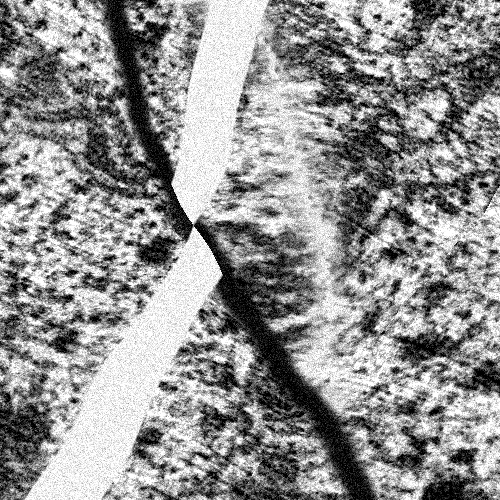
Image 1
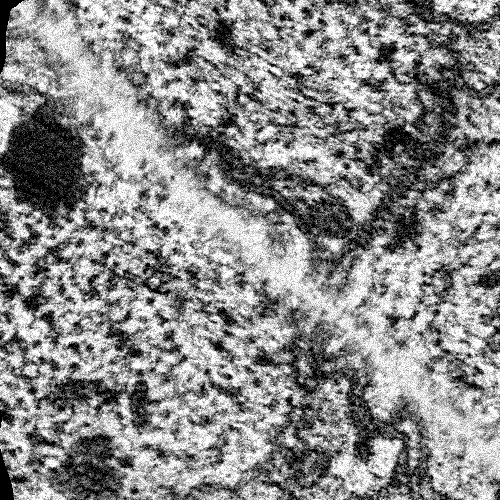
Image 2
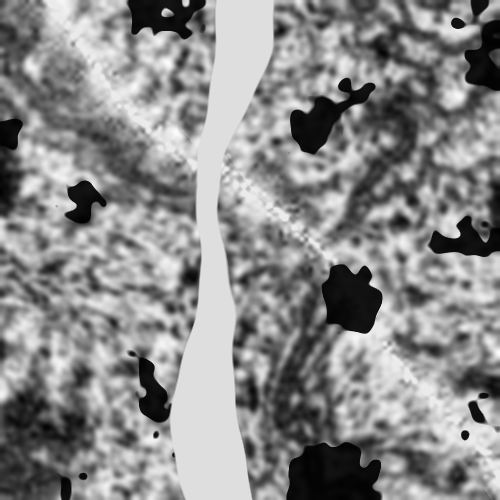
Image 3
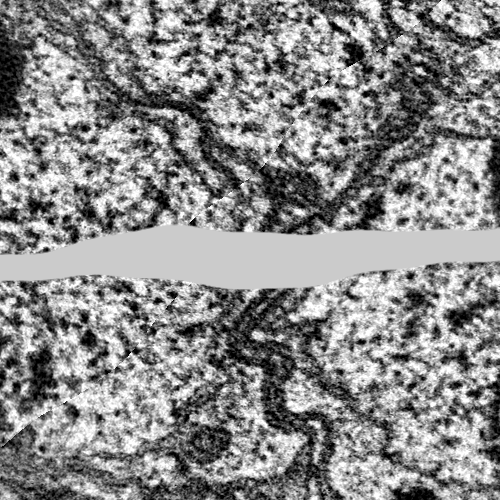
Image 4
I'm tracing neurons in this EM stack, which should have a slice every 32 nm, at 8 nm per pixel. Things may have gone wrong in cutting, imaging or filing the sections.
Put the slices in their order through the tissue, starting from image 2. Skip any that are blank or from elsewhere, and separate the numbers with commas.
2, 4, 3, 1

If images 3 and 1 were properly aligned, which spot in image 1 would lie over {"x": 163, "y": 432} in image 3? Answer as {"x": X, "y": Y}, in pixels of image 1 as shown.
{"x": 185, "y": 420}

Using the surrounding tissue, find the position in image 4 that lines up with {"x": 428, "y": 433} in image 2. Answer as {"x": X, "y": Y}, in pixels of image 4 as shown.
{"x": 338, "y": 432}

